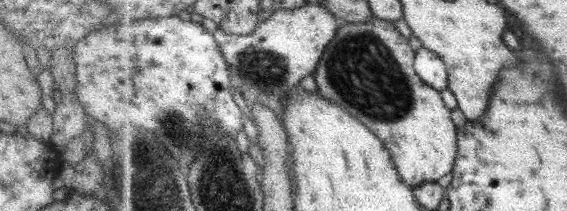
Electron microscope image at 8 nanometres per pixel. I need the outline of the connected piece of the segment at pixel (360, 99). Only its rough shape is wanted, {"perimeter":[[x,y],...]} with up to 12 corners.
{"perimeter":[[375,16],[340,23],[319,93],[361,119],[416,188],[453,172],[458,128]]}

